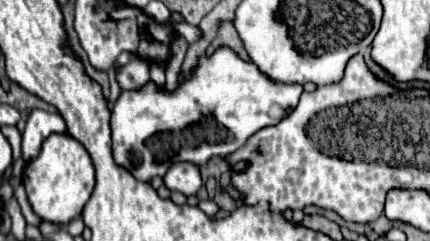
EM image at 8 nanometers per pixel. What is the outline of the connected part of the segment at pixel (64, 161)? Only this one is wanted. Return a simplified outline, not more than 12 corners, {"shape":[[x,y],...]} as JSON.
{"shape":[[50,134],[22,184],[42,220],[68,224],[94,190],[90,154]]}

